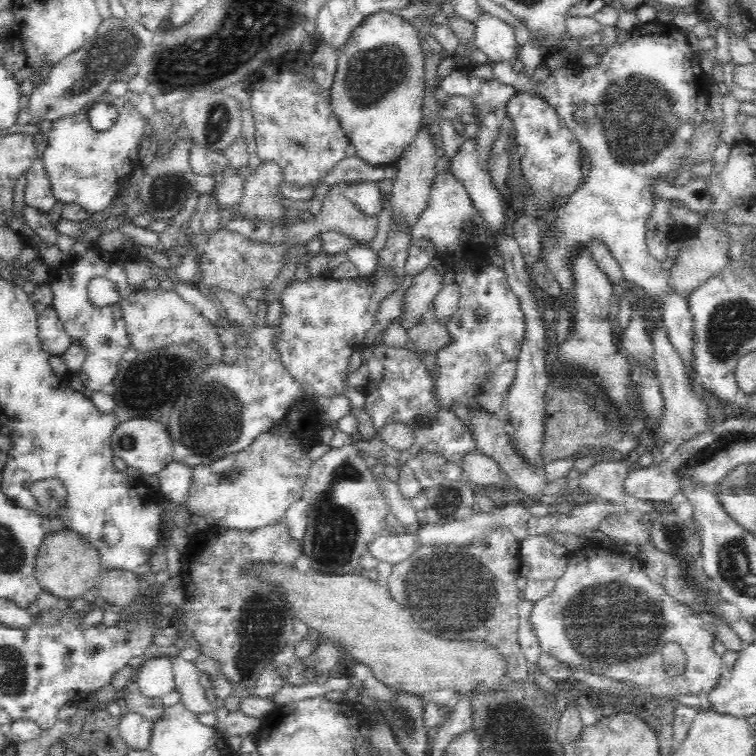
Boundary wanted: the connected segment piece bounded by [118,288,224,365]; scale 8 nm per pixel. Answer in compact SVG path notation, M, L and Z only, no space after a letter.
M158 288L134 291L126 297L126 300L121 300L118 306L123 311L127 332L138 353L160 348L160 346L168 346L168 344L195 340L198 346L207 352L213 365L220 363L224 350L211 322L204 318L196 307L184 301L173 290Z

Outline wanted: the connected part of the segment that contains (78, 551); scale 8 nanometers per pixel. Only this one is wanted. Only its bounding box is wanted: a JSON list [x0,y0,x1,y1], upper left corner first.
[35,529,141,607]

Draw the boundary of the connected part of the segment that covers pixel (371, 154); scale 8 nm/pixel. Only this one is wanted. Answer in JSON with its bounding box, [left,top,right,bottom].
[330,11,425,166]

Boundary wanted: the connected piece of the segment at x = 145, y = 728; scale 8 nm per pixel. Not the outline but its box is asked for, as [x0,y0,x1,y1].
[119,712,155,753]

